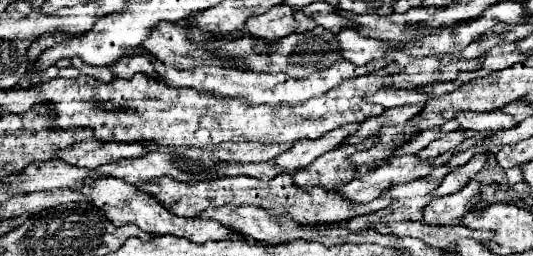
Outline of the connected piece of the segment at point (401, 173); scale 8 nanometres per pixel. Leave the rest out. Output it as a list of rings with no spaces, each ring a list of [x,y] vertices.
[[[480,135],[470,137],[470,139],[466,139],[462,145],[454,147],[452,151],[446,151],[446,153],[438,155],[434,161],[420,159],[418,155],[404,155],[404,157],[396,157],[392,163],[386,163],[386,165],[382,165],[382,167],[378,167],[378,169],[374,169],[374,171],[360,171],[360,173],[354,177],[354,181],[350,181],[350,183],[346,183],[346,185],[338,187],[338,193],[340,193],[342,197],[346,197],[348,201],[352,201],[352,203],[370,203],[372,199],[380,197],[380,193],[382,193],[382,191],[386,191],[386,189],[390,189],[392,185],[400,185],[400,183],[408,183],[408,181],[414,181],[414,179],[428,177],[428,175],[432,173],[432,169],[434,169],[434,167],[442,167],[442,165],[446,165],[446,163],[452,159],[452,155],[462,153],[462,151],[468,151],[468,149],[470,149],[470,147],[474,147],[478,141],[480,141]]]

